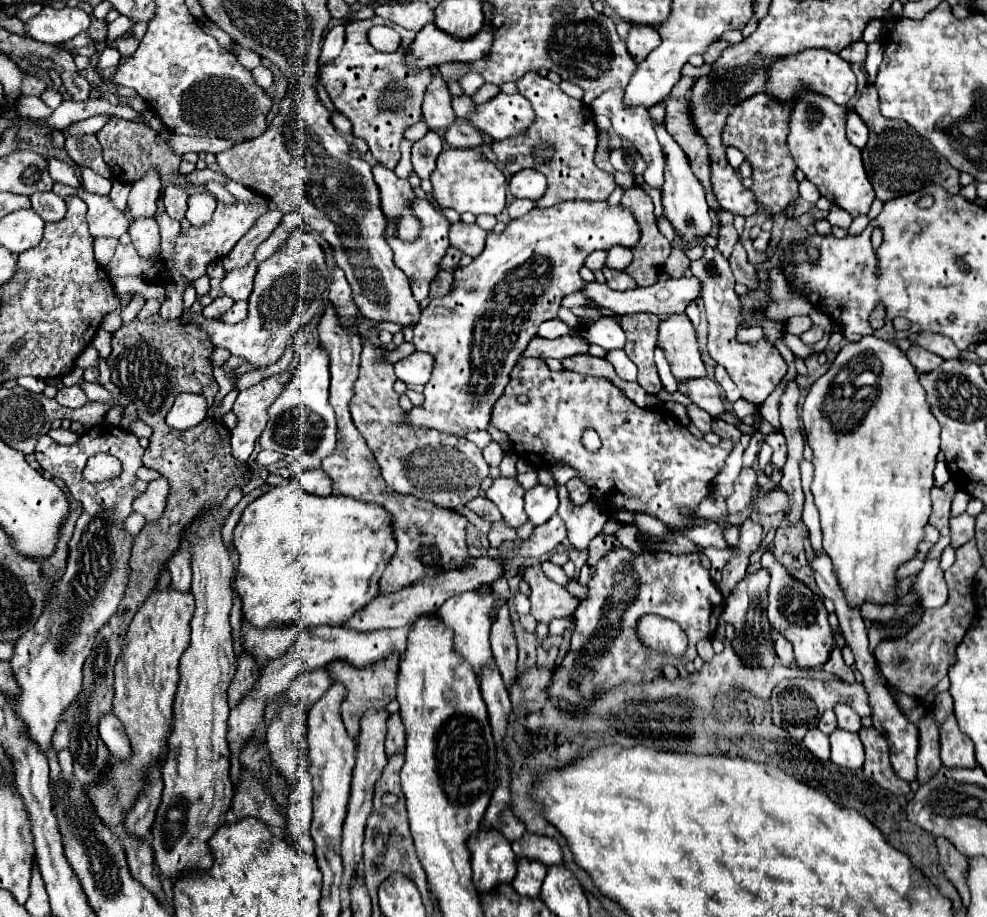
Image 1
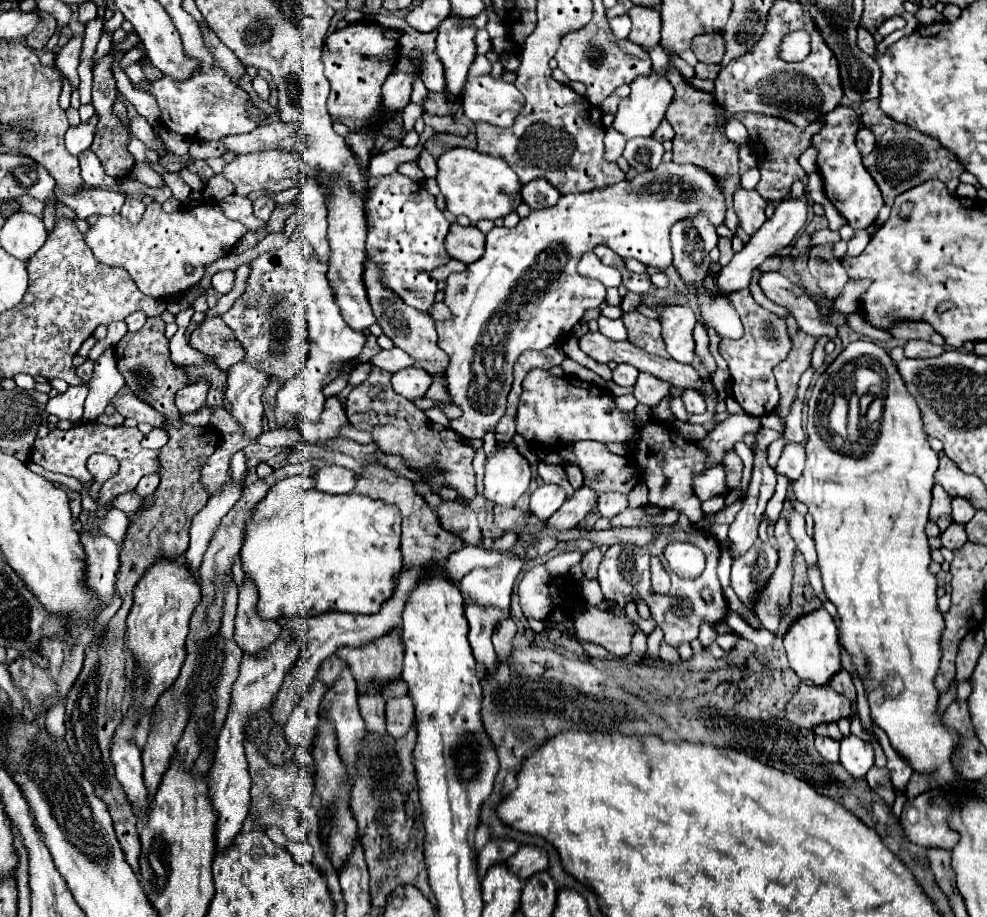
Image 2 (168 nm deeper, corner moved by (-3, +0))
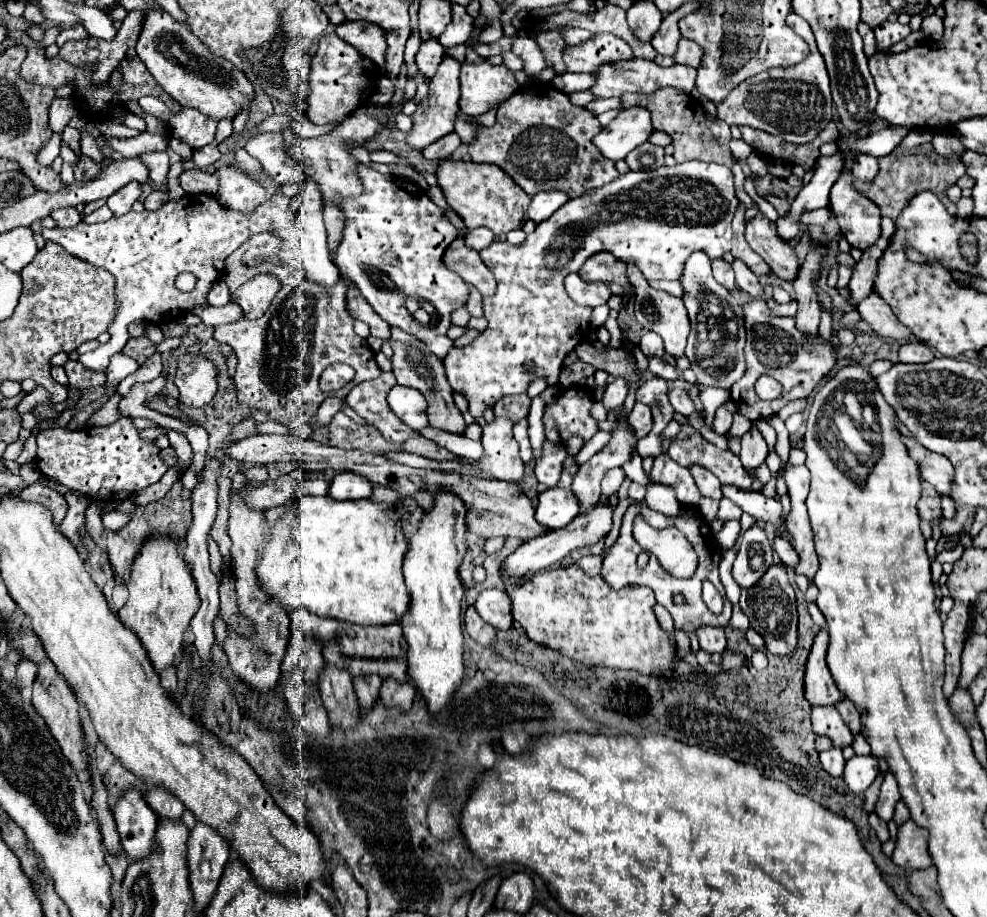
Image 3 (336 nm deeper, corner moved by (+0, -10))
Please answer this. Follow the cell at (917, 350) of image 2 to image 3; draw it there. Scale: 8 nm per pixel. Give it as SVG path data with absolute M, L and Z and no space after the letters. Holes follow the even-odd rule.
M919 340L907 342L899 348L899 362L921 364L921 362L931 362L933 358L935 358L935 354L931 352L931 348Z

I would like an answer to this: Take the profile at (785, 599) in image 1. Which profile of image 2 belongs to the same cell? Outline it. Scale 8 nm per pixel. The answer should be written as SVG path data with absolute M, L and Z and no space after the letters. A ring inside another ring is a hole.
M824 608L796 620L796 624L788 630L788 634L784 638L784 648L788 652L790 668L796 672L796 676L800 680L812 682L816 686L824 686L824 684L828 684L832 674L838 674L842 670L838 630L834 626L832 616Z

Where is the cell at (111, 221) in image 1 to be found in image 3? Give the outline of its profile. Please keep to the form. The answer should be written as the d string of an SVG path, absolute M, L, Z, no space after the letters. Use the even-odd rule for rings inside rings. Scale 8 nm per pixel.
M101 206L101 208L97 208L93 214L83 216L83 222L107 222L111 216L113 216L113 214L109 212L109 208L107 208L107 206Z

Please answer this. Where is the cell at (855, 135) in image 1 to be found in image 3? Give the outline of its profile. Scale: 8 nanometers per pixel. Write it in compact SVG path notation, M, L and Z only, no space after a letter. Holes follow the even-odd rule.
M859 154L855 158L855 164L851 168L851 174L857 178L857 180L873 180L873 176L877 174L877 160L869 154Z

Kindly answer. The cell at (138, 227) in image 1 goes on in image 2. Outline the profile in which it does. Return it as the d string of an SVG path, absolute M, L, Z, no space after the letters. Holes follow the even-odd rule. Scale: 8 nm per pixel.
M126 196L126 202L124 202L120 214L122 214L124 218L128 218L130 222L138 222L140 216L142 216L142 212L144 212L144 208L146 208L146 206L144 206L144 202L142 202L140 198L136 198L136 196Z

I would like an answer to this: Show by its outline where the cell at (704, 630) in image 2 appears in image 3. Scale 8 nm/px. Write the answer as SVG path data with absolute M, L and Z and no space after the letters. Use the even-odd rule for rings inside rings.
M713 626L699 628L697 638L699 638L701 650L707 652L707 654L725 650L725 632L723 632L723 628L713 628Z

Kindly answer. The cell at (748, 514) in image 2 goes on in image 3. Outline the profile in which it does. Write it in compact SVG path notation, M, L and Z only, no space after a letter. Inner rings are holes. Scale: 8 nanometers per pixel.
M753 426L743 438L741 438L741 464L743 468L747 470L747 474L753 478L753 480L759 480L755 470L765 464L765 458L769 454L769 448L767 448L767 442L763 440L761 432Z

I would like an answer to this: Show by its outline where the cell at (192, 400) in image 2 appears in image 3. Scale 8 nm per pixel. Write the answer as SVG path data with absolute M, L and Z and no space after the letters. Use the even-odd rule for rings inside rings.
M185 354L179 358L175 386L179 388L179 404L185 408L201 408L217 392L217 368L207 358Z

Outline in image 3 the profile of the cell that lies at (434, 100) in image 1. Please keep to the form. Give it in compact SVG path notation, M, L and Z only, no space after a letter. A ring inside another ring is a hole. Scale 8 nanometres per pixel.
M437 38L421 42L421 48L419 48L417 56L415 56L415 62L417 62L419 70L425 74L425 80L427 80L427 82L429 82L429 80L433 78L433 74L437 72L437 66L441 64L443 54L445 54L445 48L439 44Z

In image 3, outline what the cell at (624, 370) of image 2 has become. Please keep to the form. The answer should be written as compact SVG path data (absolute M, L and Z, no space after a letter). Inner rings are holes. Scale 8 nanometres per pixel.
M617 378L615 382L611 382L607 388L605 388L605 394L603 394L603 404L607 410L615 408L615 406L621 406L625 402L629 394L629 386L627 386L627 380L625 378Z

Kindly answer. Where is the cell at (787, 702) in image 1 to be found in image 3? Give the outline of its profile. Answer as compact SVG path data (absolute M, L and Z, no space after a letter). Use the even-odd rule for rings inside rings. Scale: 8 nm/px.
M815 706L811 708L813 732L821 736L829 736L837 748L843 748L853 742L853 734L847 724L841 720L835 706Z

